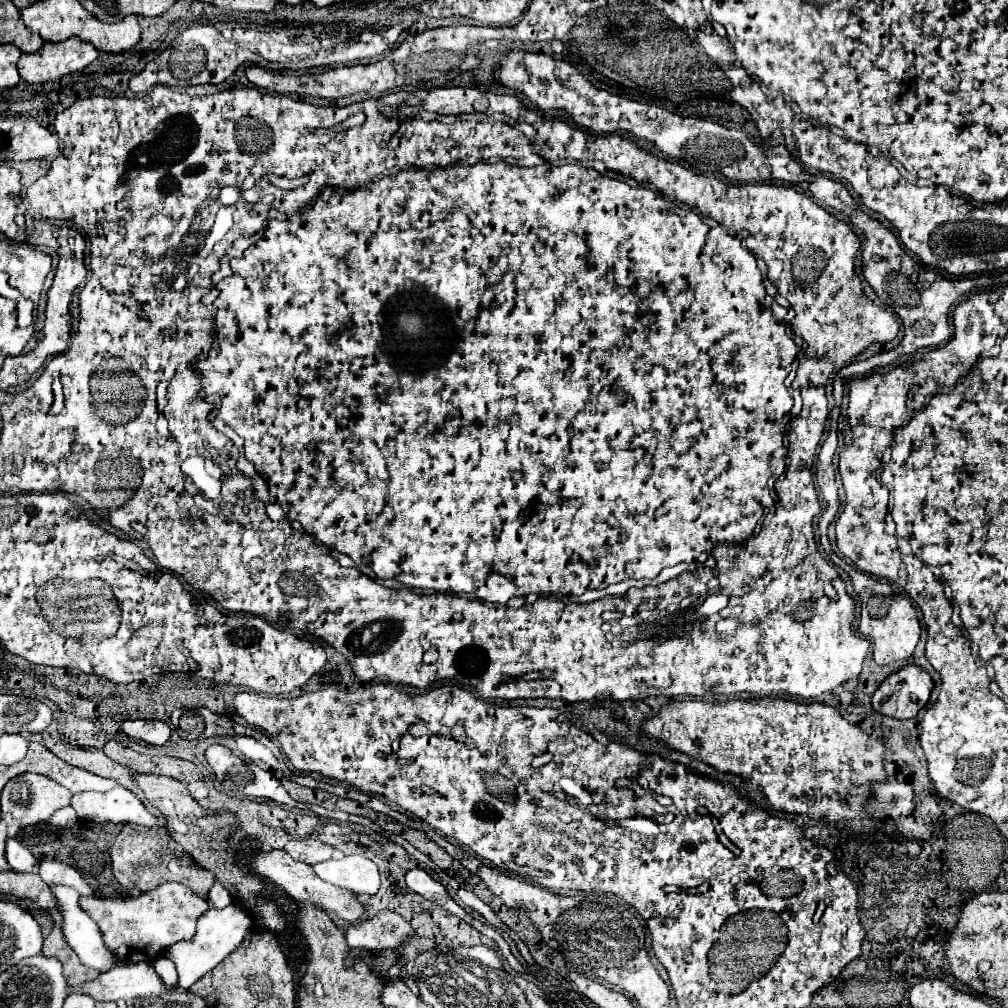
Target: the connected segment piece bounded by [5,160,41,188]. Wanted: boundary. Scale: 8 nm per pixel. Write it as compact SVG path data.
M5 161L5 165L18 169L21 174L21 184L23 188L29 187L41 177L38 171L38 161Z

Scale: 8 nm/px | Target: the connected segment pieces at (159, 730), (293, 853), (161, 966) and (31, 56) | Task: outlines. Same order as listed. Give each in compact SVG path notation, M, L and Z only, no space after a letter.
M136 719L136 721L124 721L122 731L128 737L142 739L150 745L164 745L170 739L170 727L156 719Z
M294 839L290 841L286 847L286 853L298 861L304 861L308 865L314 865L314 863L320 863L320 861L326 861L332 857L334 849L318 839Z
M158 957L154 961L154 967L158 971L158 975L166 981L166 985L174 985L178 981L178 975L176 975L176 969L174 969L174 963L168 961L166 957Z
M70 37L60 43L44 43L42 49L34 53L22 53L18 61L20 77L28 83L46 83L56 81L62 75L82 71L98 57L94 45Z

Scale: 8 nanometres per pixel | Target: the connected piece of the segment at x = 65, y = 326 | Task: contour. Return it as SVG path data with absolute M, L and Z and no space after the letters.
M37 221L37 223L34 222L32 242L29 243L34 246L58 248L56 249L58 265L56 275L54 275L54 283L52 283L52 287L48 291L46 319L44 319L44 329L42 329L44 337L42 337L42 343L40 343L40 357L54 357L56 353L62 353L68 347L68 331L70 331L70 313L68 313L68 307L70 307L72 291L86 277L86 267L84 267L86 241L78 231L74 231L72 228Z

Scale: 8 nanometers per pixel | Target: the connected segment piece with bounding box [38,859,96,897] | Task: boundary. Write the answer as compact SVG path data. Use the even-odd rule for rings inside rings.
M42 861L40 863L40 871L38 875L42 877L44 883L48 885L66 885L66 887L74 887L80 897L94 897L96 891L84 881L84 877L70 865L60 863L60 861Z

